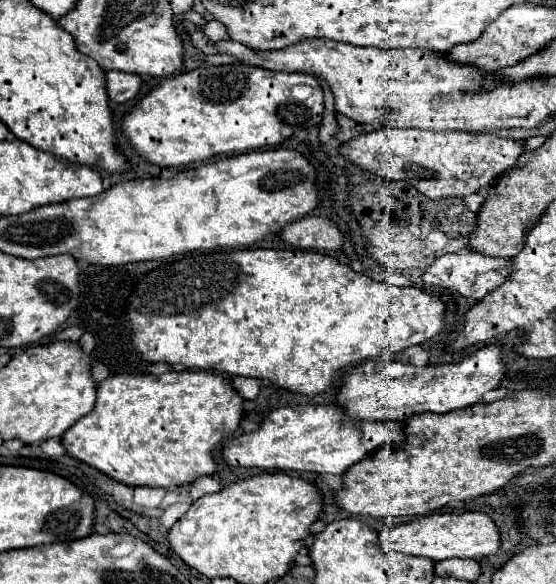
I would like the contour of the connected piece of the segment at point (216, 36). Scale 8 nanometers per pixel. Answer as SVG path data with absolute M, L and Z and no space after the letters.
M211 19L207 25L205 25L205 31L203 31L211 41L219 41L219 39L231 39L229 33L227 33L227 27L215 19Z

